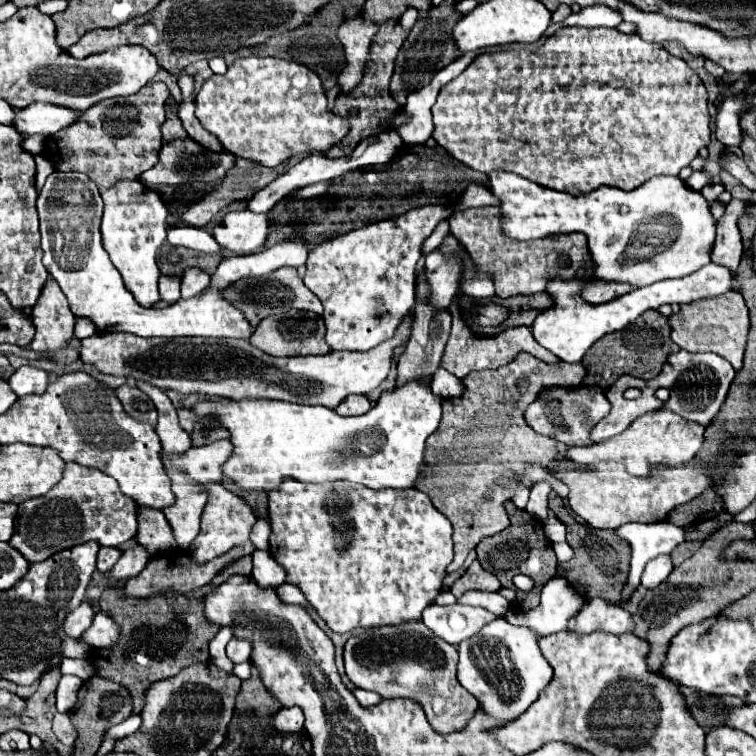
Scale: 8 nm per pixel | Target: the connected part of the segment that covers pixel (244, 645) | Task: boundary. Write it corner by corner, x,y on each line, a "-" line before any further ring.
232,638
226,646
226,654
228,658
238,664
238,662
248,662
250,658
250,650
252,650
252,644
248,640
240,640
240,638

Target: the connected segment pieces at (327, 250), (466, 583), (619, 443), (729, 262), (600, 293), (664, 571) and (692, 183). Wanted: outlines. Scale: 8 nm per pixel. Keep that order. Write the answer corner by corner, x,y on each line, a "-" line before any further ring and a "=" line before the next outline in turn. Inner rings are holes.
420,206
398,218
382,220
368,224
364,228
352,230
338,238
318,244
310,250
306,260
306,276
304,284
312,290
322,306
324,306
324,322
326,322
326,342
332,350
348,350
348,352
368,352
374,346
390,340
400,322
410,314
416,304
416,264
422,258
422,244
434,232
436,224
452,214
448,206
=
474,560
470,564
470,568
462,574
462,578
458,578
450,592
460,598
466,590
488,590
488,592
498,592
502,586
498,582
498,578
492,572
486,572
478,560
=
656,410
652,414
644,414
642,418
634,420
622,434
606,442
592,444
592,446
569,447
566,450
566,456
578,466
590,466
590,464
608,462
608,460
622,462
632,476
648,478
652,476
654,466
666,466
666,468
684,466
698,454
698,450
702,448
702,442
704,442
702,426
688,422
670,410
=
732,198
726,206
724,216
718,220
718,234
716,234
716,246
712,250
712,260
728,266
732,274
736,274
736,268
740,264
742,256
742,236
738,230
738,218
744,214
744,208
748,206
746,200
736,200
=
594,280
594,282
586,284
586,288
582,290
582,298
590,304
604,304
604,302
610,302
610,300
630,292
630,290
632,290
632,286
628,286
628,284
=
670,556
654,558
648,562
648,566
642,572
642,586
644,588
656,588
660,582
664,582
672,572
672,560
=
698,170
698,172
692,172
692,176
686,180
686,184
692,190
702,190
706,184
710,184
710,180
712,180
712,176
706,170

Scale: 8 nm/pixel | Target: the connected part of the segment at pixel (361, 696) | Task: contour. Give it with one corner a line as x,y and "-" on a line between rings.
360,688
352,690
352,694
354,694
354,698
360,702
360,706
374,706
374,704
378,704
378,702
382,700
378,694
368,692
368,690
360,690

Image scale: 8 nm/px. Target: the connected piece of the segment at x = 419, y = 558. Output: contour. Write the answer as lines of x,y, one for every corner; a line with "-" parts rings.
286,478
280,490
268,494
268,508
270,508
270,554
274,560
286,570
286,582
298,586
318,616
328,624
332,632
346,634
354,628
374,628
374,626
398,626
410,620
420,620
422,610
434,602
434,598
442,592
442,584
446,578
446,566
452,562
452,524
436,506
430,502
428,494
420,492
418,488
404,488
404,490
372,490
368,486
356,486
350,482
326,482
326,484
302,484
296,480

